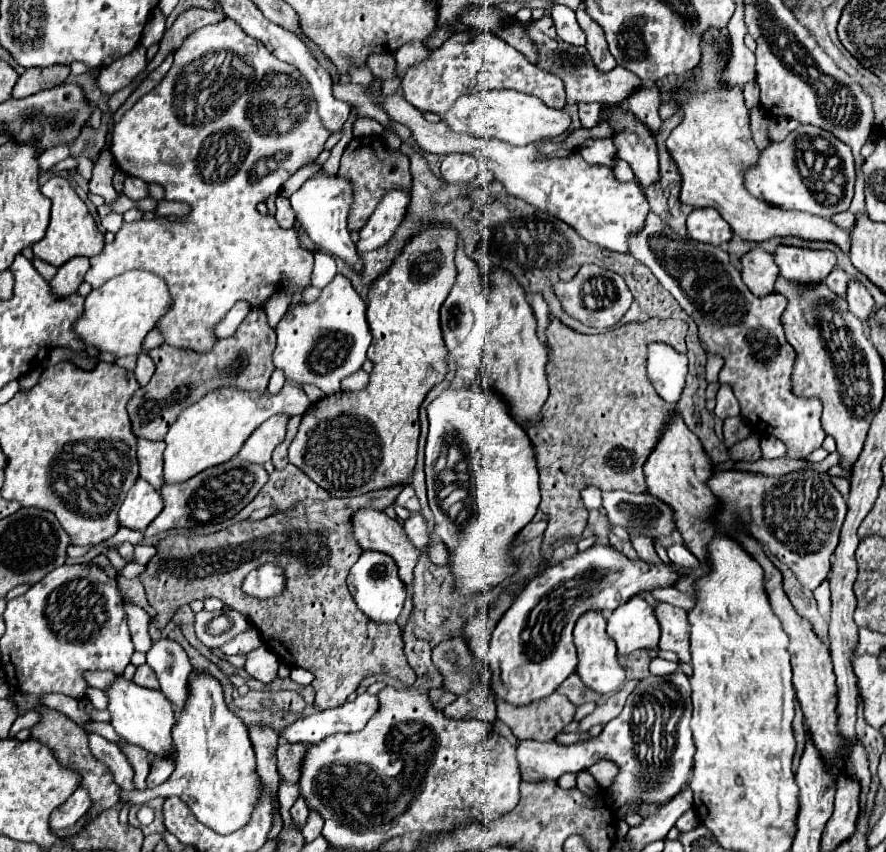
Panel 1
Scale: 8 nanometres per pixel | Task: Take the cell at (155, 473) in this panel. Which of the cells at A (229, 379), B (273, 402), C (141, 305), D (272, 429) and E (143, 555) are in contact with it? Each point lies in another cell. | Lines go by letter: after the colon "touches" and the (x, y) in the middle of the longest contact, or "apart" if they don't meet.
A: touches (150, 440)
B: touches (163, 461)
C: apart
D: apart
E: apart

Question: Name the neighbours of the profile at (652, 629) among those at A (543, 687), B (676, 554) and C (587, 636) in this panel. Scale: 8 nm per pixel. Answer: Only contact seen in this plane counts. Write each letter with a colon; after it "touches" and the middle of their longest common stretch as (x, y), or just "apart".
A: touches (622, 604)
B: apart
C: touches (610, 636)

